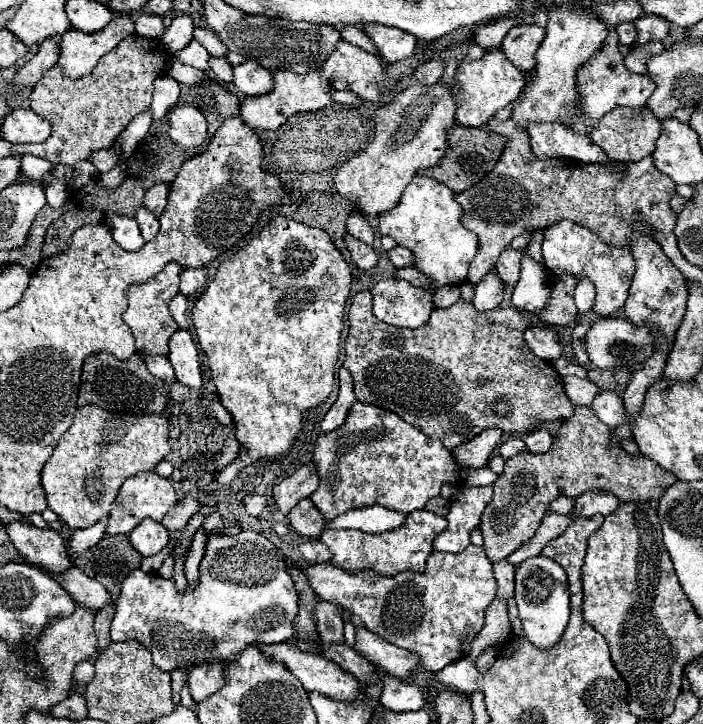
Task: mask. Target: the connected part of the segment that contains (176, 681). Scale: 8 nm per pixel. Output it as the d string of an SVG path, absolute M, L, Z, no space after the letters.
M176 669L171 672L172 679L172 697L174 703L180 703L180 691L185 686L187 680L187 671Z

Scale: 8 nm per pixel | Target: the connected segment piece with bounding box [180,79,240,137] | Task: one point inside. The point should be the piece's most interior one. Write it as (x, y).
(217, 103)

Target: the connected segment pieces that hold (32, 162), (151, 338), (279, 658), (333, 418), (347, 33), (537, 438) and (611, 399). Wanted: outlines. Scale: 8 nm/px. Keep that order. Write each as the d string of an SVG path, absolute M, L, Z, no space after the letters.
M22 155L22 165L20 165L20 173L28 179L44 179L48 177L50 173L54 171L54 165L40 159L40 157L34 157L34 155Z
M168 263L152 281L136 287L128 287L126 297L128 297L128 309L124 313L124 321L134 333L136 339L136 349L138 353L146 359L150 355L168 355L168 339L170 335L178 329L176 321L172 319L168 311L170 299L180 291L180 271L182 267L178 263Z
M286 641L286 643L270 643L270 645L254 643L254 645L268 659L272 659L276 663L282 663L288 671L292 671L292 675L304 685L304 689L308 693L318 691L322 695L328 695L328 697L334 697L334 699L346 699L346 701L360 699L360 683L356 681L356 677L340 671L340 667L336 667L336 663L328 663L328 659L324 659L322 655L318 655L318 653L304 653L296 645L292 645L290 641Z
M340 367L340 371L338 371L338 381L340 381L338 399L334 401L334 405L330 407L330 411L326 413L326 417L320 423L322 433L336 431L338 427L342 427L342 423L346 421L348 411L352 407L352 377L348 375L348 371L344 367Z
M344 25L344 27L338 29L338 31L340 31L340 37L342 37L344 41L348 41L348 43L358 43L364 51L376 55L376 49L368 43L368 39L364 39L364 33L362 33L356 25Z
M544 429L532 431L530 435L524 435L522 441L526 443L528 451L532 451L532 453L546 453L546 451L550 451L550 445L552 445L552 437Z
M602 391L592 403L592 409L596 411L598 419L604 421L606 425L624 423L624 401L614 393L614 391Z

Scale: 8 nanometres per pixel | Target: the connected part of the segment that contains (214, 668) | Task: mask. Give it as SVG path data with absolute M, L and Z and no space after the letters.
M214 659L212 663L196 665L196 667L188 673L190 695L192 695L192 699L194 699L196 703L204 701L206 697L210 697L212 693L216 693L218 689L222 689L222 687L226 685L224 667L226 667L224 661Z

